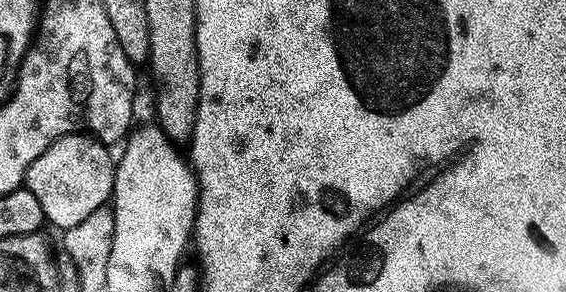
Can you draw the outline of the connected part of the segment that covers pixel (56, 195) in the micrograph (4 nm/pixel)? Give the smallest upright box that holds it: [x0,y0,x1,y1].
[24,132,116,230]

